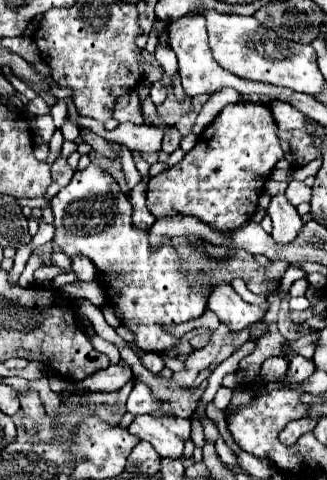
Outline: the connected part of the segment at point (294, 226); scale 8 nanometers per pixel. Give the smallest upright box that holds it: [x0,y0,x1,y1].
[268,194,302,244]

